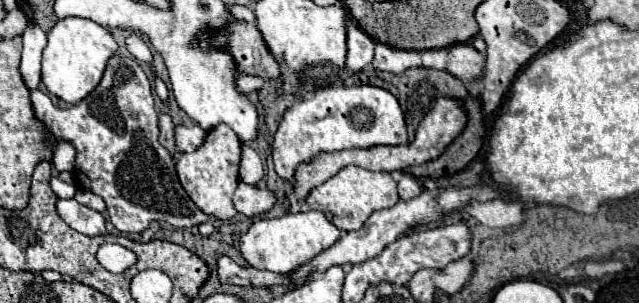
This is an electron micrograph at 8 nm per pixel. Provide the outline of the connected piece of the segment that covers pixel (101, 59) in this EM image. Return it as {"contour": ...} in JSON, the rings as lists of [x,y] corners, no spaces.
{"contour":[[[65,18],[57,22],[49,32],[47,48],[43,50],[43,74],[41,80],[51,94],[67,104],[77,104],[83,100],[103,78],[109,58],[117,52],[117,42],[111,32],[93,20],[85,18]]]}

